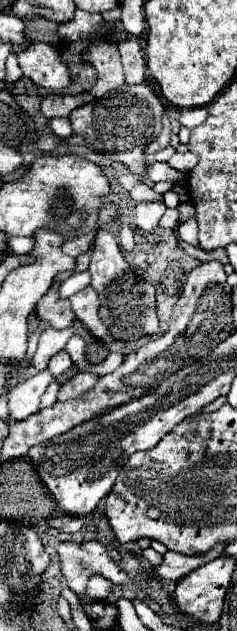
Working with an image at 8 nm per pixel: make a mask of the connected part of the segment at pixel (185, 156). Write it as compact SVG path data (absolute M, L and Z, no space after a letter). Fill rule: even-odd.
M187 151L187 153L175 153L167 163L169 163L171 167L183 171L183 173L189 173L189 171L197 165L197 161L199 161L199 159L197 159L197 153Z

